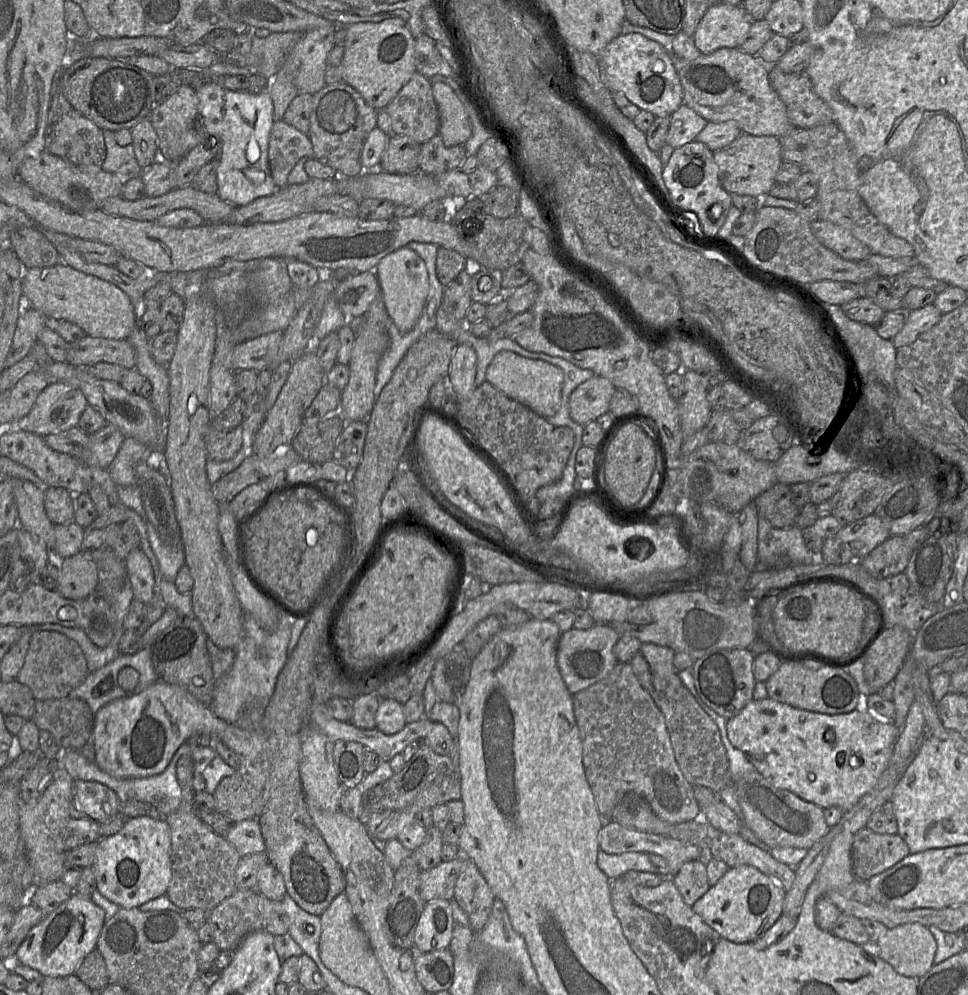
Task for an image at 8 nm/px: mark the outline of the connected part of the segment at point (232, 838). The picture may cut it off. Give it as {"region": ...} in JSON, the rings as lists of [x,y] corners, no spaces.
{"region":[[[257,818],[233,823],[226,838],[241,857],[266,851],[265,840]]]}

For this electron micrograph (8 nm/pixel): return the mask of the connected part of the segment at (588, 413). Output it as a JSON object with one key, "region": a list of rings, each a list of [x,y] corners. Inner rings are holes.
{"region":[[[595,375],[578,385],[569,398],[571,418],[583,427],[609,411],[616,387],[605,377]]]}

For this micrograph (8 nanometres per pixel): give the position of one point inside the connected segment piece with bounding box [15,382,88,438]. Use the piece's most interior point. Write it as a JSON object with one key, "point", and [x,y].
{"point":[59,406]}

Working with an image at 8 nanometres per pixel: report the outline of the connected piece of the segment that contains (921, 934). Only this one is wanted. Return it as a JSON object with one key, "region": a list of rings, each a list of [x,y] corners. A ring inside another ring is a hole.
{"region":[[[920,923],[888,928],[876,945],[879,957],[903,976],[919,979],[934,965],[937,943],[928,927]]]}

